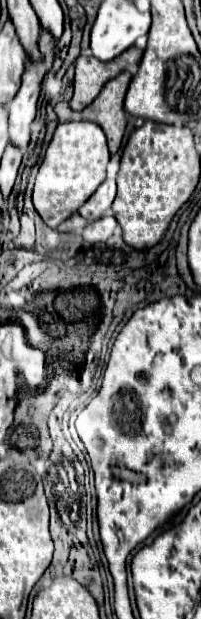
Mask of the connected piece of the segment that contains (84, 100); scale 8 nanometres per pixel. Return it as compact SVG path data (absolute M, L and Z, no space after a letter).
M131 46L119 58L109 62L95 60L93 56L79 56L75 60L75 94L69 102L71 108L83 110L87 104L95 100L95 96L111 78L115 78L117 74L121 74L133 64L137 66L141 62L141 56L143 56L143 50L137 50L135 46Z

